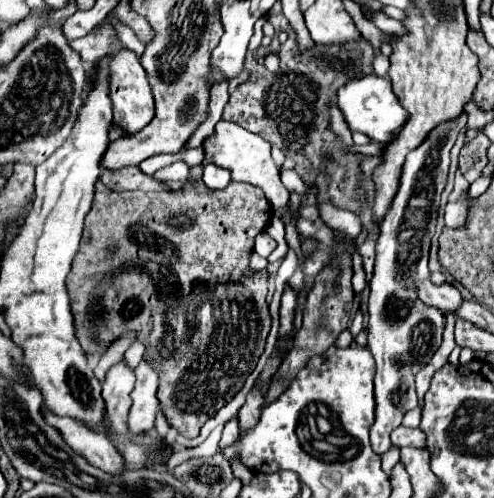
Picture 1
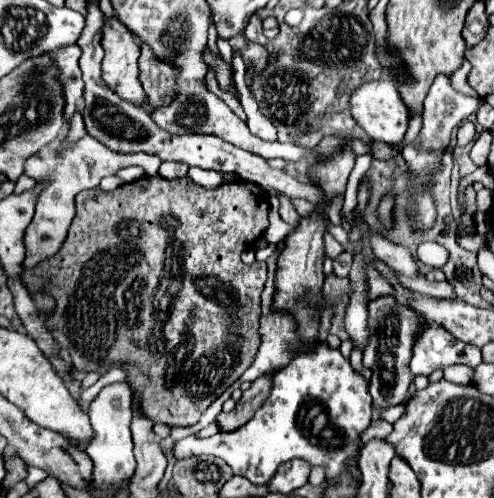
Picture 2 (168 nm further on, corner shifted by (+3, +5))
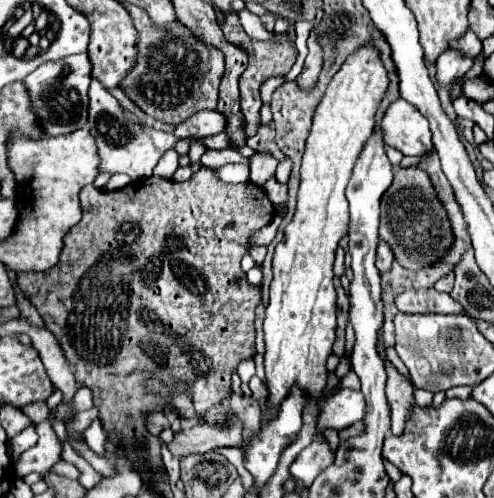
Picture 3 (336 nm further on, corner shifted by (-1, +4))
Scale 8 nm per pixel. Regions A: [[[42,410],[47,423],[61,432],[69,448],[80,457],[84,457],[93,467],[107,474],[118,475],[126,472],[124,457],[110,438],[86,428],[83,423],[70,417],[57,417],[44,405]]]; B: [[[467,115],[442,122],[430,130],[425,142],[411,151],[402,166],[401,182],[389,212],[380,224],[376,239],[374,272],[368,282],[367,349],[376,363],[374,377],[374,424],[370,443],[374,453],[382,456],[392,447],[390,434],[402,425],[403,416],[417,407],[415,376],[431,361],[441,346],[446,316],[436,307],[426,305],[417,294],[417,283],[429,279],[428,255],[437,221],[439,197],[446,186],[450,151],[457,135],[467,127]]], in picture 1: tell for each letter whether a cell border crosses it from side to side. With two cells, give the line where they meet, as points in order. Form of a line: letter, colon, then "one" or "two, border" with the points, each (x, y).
A: one
B: one

